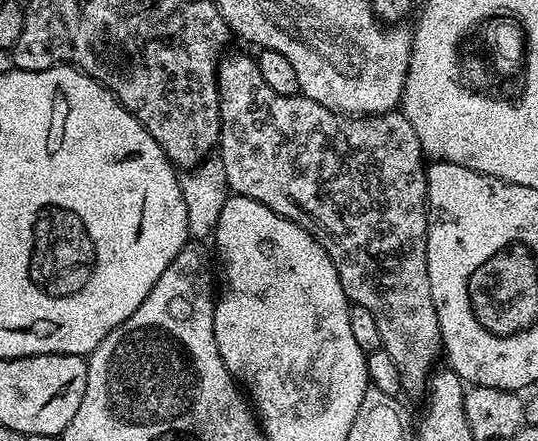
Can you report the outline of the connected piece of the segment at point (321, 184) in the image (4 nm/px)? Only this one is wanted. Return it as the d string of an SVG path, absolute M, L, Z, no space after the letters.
M226 53L221 61L217 64L217 87L221 93L221 140L219 143L219 161L223 172L225 173L226 187L233 194L242 194L251 200L259 200L259 204L267 204L267 208L271 208L271 212L279 212L279 216L283 216L287 220L291 220L295 224L299 224L306 230L312 238L322 246L327 252L327 256L331 256L331 264L335 264L335 272L339 272L339 284L343 284L343 292L349 298L350 303L355 306L367 308L367 312L371 312L371 316L375 316L375 324L379 328L379 336L381 337L381 349L385 350L391 360L395 363L395 368L399 369L399 380L402 393L407 397L417 398L426 393L428 389L429 379L432 377L436 360L440 359L443 347L441 345L441 329L439 328L439 316L435 312L435 300L431 300L431 280L427 272L427 228L429 227L429 176L427 173L427 155L419 144L419 136L415 136L415 128L411 128L411 120L405 118L404 113L390 112L387 114L370 114L368 116L350 116L338 113L335 110L328 110L323 104L319 104L315 100L302 96L300 93L291 96L279 96L279 92L275 92L271 88L267 88L266 82L263 80L263 72L259 72L256 57L248 58L245 54Z

